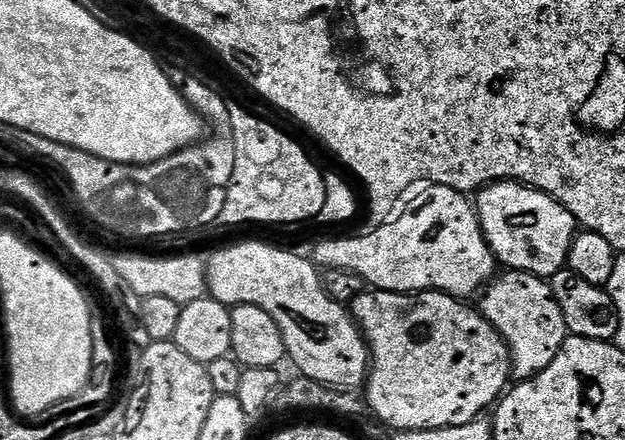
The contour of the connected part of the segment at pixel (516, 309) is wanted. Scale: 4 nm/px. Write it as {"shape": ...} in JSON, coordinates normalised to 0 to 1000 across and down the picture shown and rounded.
{"shape":[[[810,618],[792,630],[770,670],[768,711],[800,755],[816,795],[819,850],[824,861],[856,859],[890,818],[906,780],[909,752],[896,693],[885,673],[878,639],[856,623]]]}

